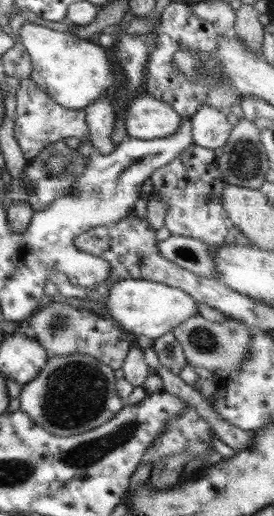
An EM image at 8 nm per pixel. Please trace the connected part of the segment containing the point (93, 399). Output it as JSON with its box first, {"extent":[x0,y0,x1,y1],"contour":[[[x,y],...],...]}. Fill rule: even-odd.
{"extent":[19,353,124,436],"contour":[[[74,353],[49,358],[40,373],[19,393],[20,410],[27,413],[42,429],[56,436],[73,436],[92,431],[110,421],[124,406],[123,398],[116,392],[117,378],[114,370],[88,354]]]}

